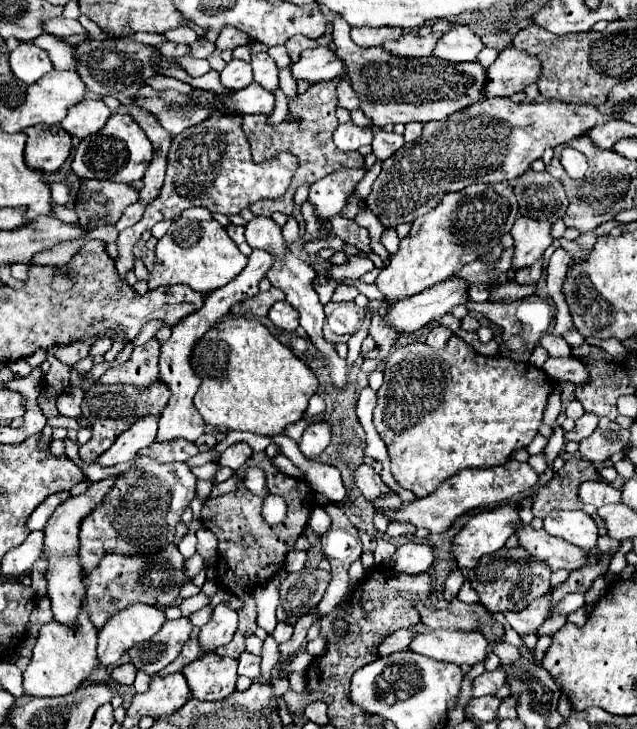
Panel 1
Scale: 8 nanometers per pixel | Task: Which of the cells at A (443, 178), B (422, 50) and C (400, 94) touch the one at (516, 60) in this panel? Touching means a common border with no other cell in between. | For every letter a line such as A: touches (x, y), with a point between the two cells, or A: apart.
A: touches (496, 96)
B: apart
C: touches (484, 82)

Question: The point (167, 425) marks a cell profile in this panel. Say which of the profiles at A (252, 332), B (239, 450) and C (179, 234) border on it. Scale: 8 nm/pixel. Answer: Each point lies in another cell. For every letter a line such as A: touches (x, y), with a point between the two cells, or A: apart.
A: touches (199, 375)
B: apart
C: touches (232, 279)

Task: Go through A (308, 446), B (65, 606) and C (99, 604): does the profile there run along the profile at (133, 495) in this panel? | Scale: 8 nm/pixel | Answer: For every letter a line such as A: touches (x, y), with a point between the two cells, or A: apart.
A: apart
B: touches (81, 522)
C: touches (126, 554)

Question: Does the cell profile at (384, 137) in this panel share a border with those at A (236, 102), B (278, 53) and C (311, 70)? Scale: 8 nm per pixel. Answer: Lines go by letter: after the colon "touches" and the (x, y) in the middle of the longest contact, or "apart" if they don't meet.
A: apart
B: apart
C: apart

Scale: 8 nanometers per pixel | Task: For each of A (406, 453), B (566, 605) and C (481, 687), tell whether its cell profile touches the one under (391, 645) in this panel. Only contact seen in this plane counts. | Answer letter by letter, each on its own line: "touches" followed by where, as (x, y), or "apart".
A: apart
B: apart
C: apart

